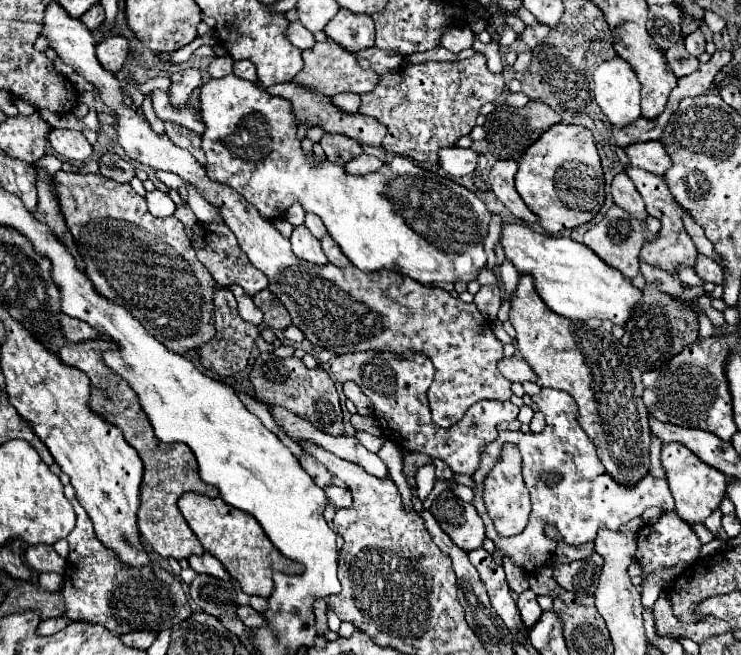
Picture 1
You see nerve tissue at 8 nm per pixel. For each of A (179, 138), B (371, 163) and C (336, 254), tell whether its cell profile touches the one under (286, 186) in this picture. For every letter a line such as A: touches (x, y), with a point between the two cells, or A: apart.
A: touches (202, 150)
B: touches (362, 174)
C: touches (339, 247)

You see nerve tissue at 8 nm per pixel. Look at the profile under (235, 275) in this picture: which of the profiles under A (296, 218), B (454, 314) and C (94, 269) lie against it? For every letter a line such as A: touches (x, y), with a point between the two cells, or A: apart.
A: apart
B: touches (245, 253)
C: touches (203, 263)

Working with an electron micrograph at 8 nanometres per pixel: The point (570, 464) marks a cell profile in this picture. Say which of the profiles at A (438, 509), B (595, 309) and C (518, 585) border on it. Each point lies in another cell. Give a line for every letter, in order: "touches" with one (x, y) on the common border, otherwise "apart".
A: touches (480, 517)
B: apart
C: touches (515, 564)

